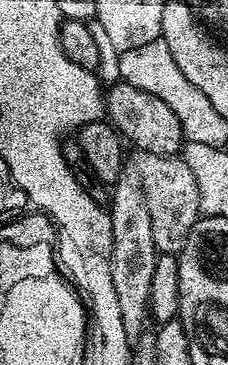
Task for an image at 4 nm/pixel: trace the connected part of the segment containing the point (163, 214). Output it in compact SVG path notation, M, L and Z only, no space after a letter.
M138 152L135 157L133 175L137 183L142 185L144 202L148 202L148 215L152 218L152 242L156 242L159 253L176 254L184 246L188 230L192 230L194 223L200 219L200 190L196 190L196 178L178 156Z

